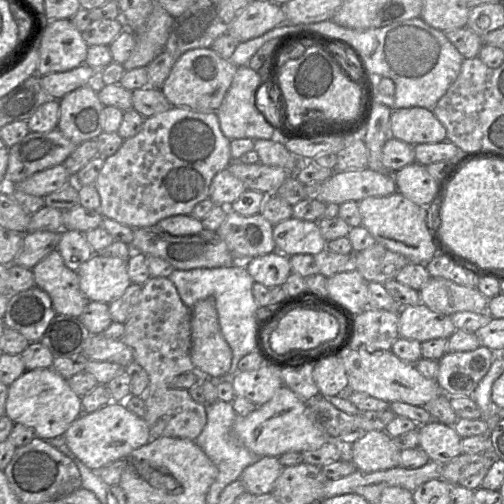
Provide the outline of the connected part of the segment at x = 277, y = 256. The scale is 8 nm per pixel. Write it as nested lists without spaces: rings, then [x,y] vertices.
[[[276,250],[269,254],[256,256],[243,263],[254,281],[269,289],[282,286],[292,273],[289,257]]]

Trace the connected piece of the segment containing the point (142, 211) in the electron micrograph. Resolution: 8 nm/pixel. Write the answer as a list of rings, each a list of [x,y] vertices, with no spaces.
[[[173,106],[165,112],[145,118],[141,131],[135,136],[125,139],[116,153],[105,158],[104,165],[94,182],[94,186],[100,195],[100,212],[104,218],[111,218],[133,229],[154,226],[160,220],[169,216],[191,215],[196,204],[209,198],[210,186],[214,176],[219,171],[227,168],[232,161],[230,139],[227,138],[221,131],[219,119],[215,112],[201,112],[190,108]]]

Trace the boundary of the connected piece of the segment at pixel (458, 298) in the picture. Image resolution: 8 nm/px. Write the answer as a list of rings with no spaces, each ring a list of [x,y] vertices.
[[[431,277],[419,290],[420,303],[431,310],[451,316],[457,312],[482,313],[487,299],[477,287],[466,287],[442,277]]]

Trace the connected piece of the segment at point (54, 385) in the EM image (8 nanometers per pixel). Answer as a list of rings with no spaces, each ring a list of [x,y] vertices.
[[[52,368],[26,370],[8,386],[5,415],[16,424],[29,427],[41,439],[50,440],[64,435],[82,413],[81,397],[73,392],[68,380]]]

